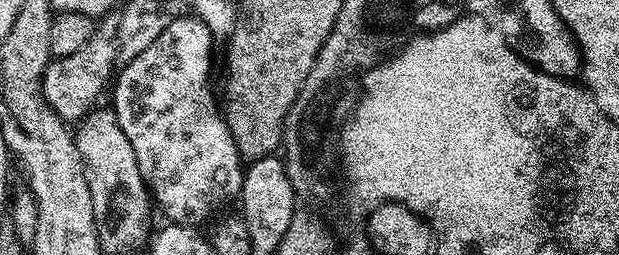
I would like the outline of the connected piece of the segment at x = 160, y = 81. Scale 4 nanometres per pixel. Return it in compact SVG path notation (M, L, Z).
M180 16L175 18L169 24L169 28L165 28L165 32L161 32L161 36L157 36L157 40L153 40L153 44L149 44L145 48L145 52L141 52L133 59L126 63L118 71L117 77L113 82L113 90L115 86L115 103L113 109L115 119L121 128L121 132L125 132L125 140L129 140L129 144L133 144L133 156L137 156L137 168L141 172L143 181L147 184L147 189L153 197L153 202L163 209L163 214L168 223L177 226L193 226L198 227L199 222L214 219L216 215L224 209L230 198L238 199L243 189L243 176L245 173L244 163L241 161L237 146L233 144L233 136L227 127L227 119L221 113L221 106L215 103L215 98L211 95L211 42L213 43L213 35L211 30L200 20L194 16Z

